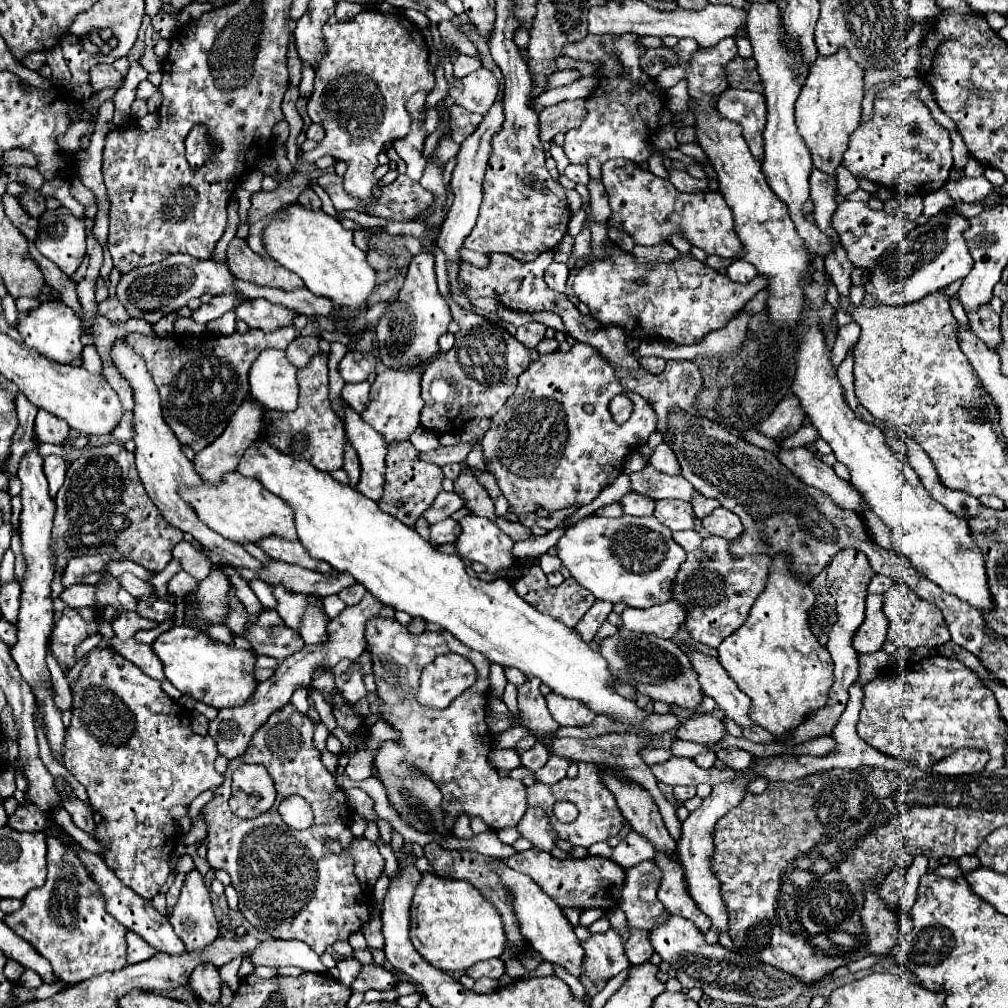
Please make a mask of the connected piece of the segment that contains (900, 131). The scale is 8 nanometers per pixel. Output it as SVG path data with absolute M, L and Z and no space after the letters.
M917 94L905 96L903 100L875 98L873 118L851 134L843 166L855 178L865 178L903 194L925 196L943 188L949 180L953 168L951 138L949 132L933 120L929 108Z

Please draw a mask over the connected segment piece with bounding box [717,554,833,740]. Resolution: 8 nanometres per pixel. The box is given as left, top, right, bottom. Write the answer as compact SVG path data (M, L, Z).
M779 554L773 560L767 588L753 604L749 618L717 650L723 668L739 690L751 698L749 718L783 740L787 732L807 720L807 714L827 706L833 686L833 660L809 630L807 610L815 600L811 584L791 576L787 556Z

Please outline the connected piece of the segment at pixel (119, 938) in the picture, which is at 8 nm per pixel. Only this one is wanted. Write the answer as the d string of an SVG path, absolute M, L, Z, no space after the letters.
M59 828L47 836L47 880L41 888L27 892L23 906L5 916L5 924L25 938L53 966L59 980L67 984L83 982L103 972L113 972L125 966L127 942L123 928L111 914L105 912L103 896L97 884L87 876L87 870L77 858L77 844L67 848L55 840Z

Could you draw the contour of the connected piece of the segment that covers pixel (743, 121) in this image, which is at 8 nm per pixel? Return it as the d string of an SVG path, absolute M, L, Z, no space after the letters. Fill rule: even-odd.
M727 88L719 100L717 110L721 116L735 120L743 126L743 138L751 148L751 154L761 162L763 160L763 128L765 128L765 100L759 92Z

